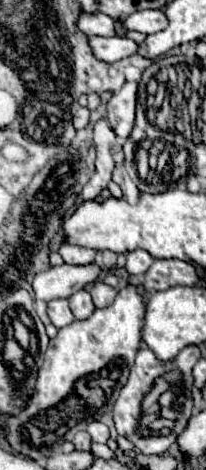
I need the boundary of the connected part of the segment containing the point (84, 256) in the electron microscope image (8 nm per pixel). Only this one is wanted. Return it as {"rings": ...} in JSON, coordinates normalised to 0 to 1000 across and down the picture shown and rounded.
{"rings":[[[301,519],[282,540],[311,549],[320,562],[437,562],[466,553],[466,532],[427,532],[427,528],[388,528],[388,523],[340,523],[340,519]]]}

